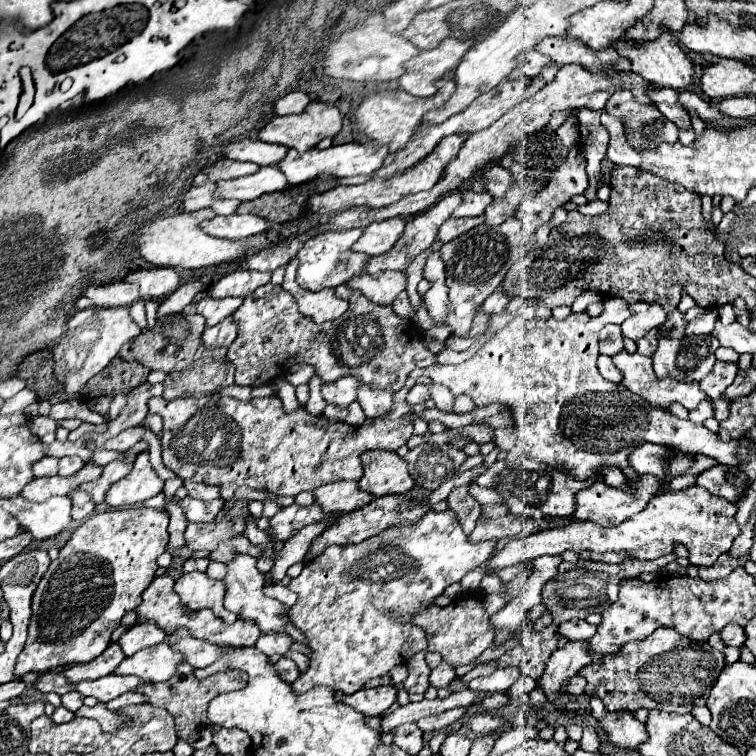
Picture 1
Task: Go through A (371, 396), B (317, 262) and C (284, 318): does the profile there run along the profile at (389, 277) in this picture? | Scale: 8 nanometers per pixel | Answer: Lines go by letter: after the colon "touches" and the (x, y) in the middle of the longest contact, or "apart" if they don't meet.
A: apart
B: touches (354, 277)
C: touches (366, 296)

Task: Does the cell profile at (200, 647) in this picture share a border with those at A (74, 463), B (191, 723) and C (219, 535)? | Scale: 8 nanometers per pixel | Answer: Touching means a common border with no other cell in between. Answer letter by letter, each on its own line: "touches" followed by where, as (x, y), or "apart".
A: apart
B: touches (189, 664)
C: apart

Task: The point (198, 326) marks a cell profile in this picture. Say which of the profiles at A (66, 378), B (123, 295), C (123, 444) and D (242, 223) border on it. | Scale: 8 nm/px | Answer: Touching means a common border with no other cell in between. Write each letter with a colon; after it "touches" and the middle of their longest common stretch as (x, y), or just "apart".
A: touches (127, 341)
B: apart
C: apart
D: apart

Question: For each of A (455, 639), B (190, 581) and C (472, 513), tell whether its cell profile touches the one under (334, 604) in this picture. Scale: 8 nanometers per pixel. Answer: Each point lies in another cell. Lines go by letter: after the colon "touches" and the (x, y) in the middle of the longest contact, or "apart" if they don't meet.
A: touches (419, 626)
B: apart
C: touches (458, 522)

